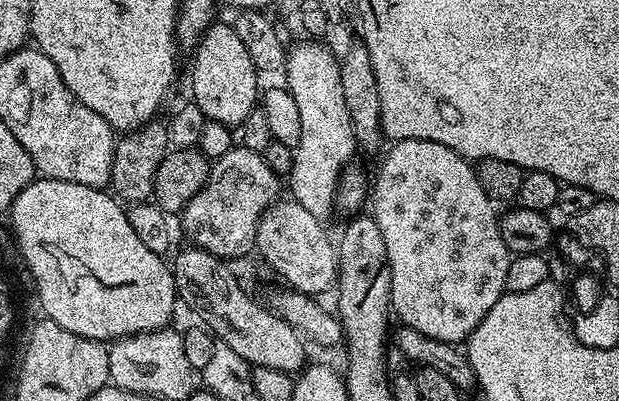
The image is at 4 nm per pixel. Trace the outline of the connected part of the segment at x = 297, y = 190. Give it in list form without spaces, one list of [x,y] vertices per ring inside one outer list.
[[[308,42],[312,44],[296,44],[287,49],[284,66],[282,69],[283,83],[288,92],[294,98],[294,103],[298,105],[298,114],[302,114],[302,138],[300,145],[292,149],[293,166],[286,184],[292,187],[291,199],[296,200],[310,214],[324,218],[328,211],[333,211],[334,199],[336,196],[336,186],[341,179],[342,173],[352,152],[357,151],[356,139],[352,133],[352,123],[350,114],[346,114],[346,98],[342,98],[342,86],[340,85],[340,66],[337,57],[332,57],[332,52],[328,48],[323,48],[320,42]]]

